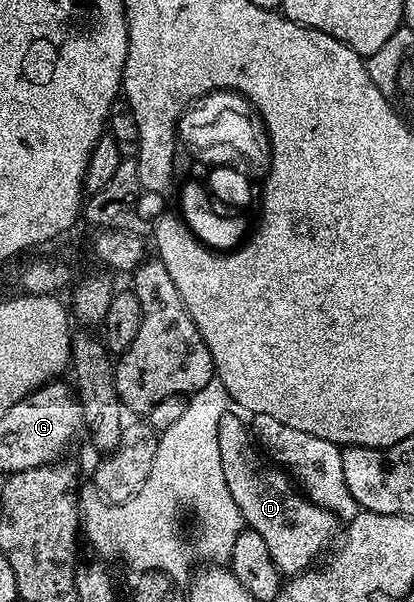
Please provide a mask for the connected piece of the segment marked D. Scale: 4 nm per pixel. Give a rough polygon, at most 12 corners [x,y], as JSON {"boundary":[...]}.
{"boundary":[[221,417],[225,485],[290,577],[320,558],[334,517]]}

